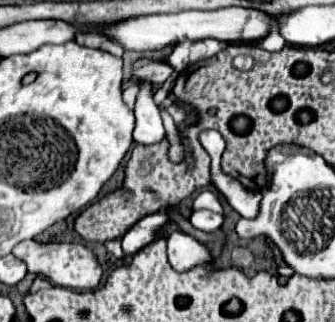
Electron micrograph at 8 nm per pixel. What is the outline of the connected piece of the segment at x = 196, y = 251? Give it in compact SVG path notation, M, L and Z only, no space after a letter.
M184 231L168 235L168 263L174 271L190 271L198 265L212 263L210 249Z

